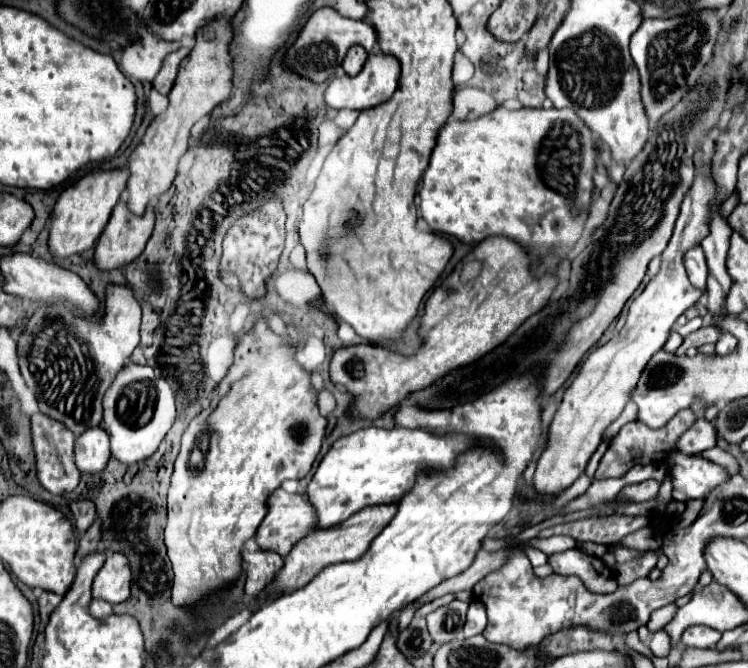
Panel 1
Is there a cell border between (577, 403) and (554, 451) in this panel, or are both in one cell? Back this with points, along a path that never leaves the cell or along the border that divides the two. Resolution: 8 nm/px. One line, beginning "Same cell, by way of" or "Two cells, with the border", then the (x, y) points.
Same cell, by way of (585, 420)

